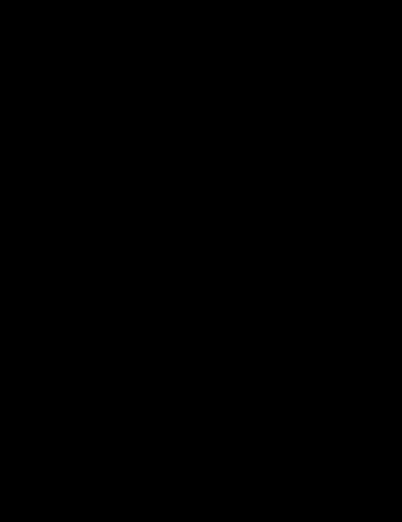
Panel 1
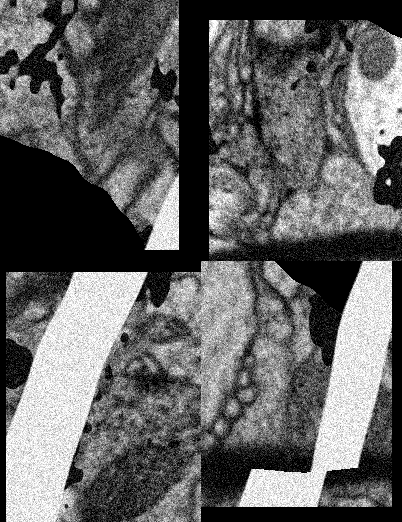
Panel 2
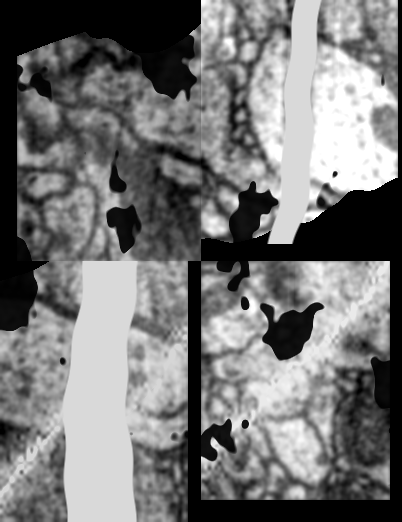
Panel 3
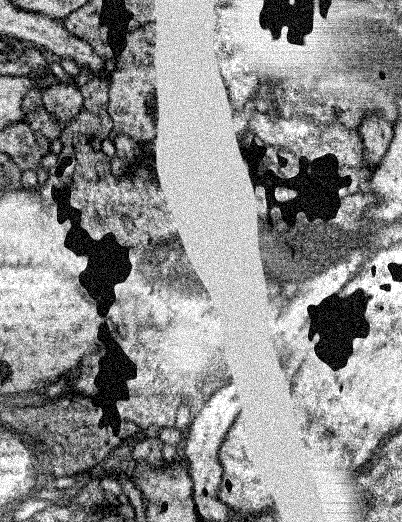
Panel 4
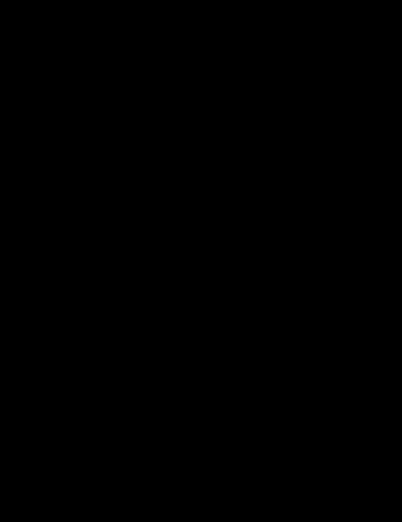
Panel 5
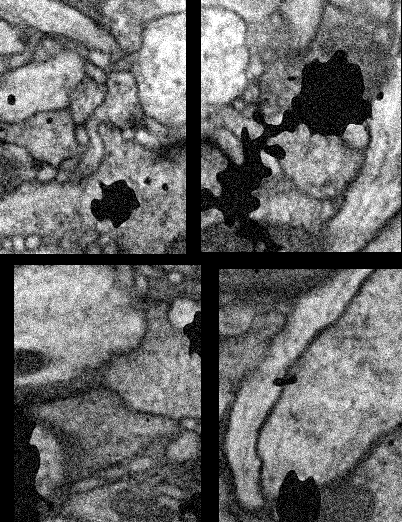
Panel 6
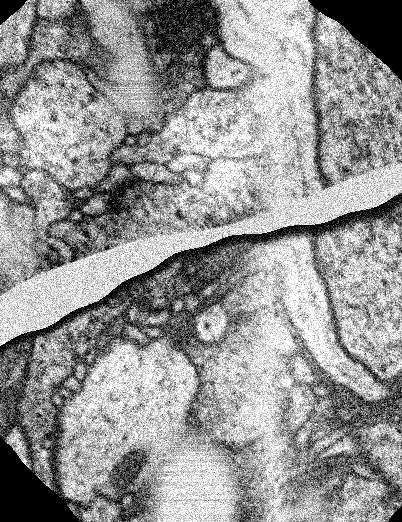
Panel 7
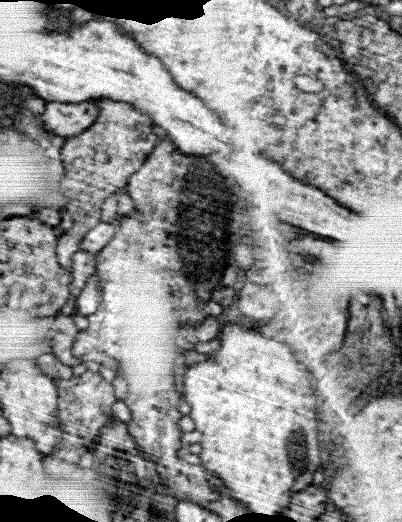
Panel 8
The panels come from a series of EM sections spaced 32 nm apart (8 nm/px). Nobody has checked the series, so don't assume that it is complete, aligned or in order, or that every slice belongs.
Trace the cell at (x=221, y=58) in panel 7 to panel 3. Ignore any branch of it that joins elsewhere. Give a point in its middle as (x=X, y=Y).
(x=37, y=186)

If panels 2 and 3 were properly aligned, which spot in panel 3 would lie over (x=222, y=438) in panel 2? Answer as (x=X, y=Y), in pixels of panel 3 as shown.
(x=235, y=93)

